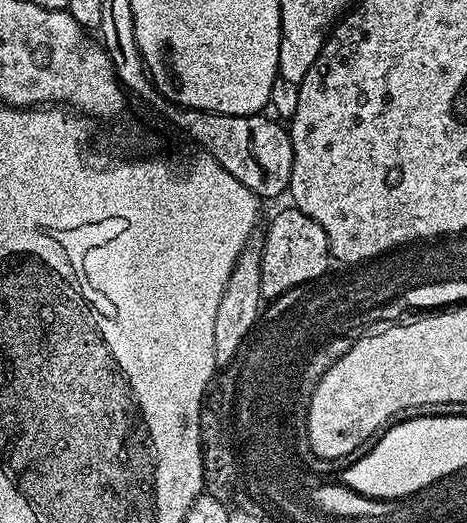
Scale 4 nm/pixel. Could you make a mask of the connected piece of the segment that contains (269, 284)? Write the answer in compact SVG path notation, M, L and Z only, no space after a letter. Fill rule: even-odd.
M287 208L269 223L268 230L264 233L264 241L262 240L260 296L264 299L280 297L286 291L305 285L308 281L317 281L329 272L330 254L326 231L322 231L322 227L318 227L318 223L314 223L314 219L310 219L310 215L306 215L302 210Z

